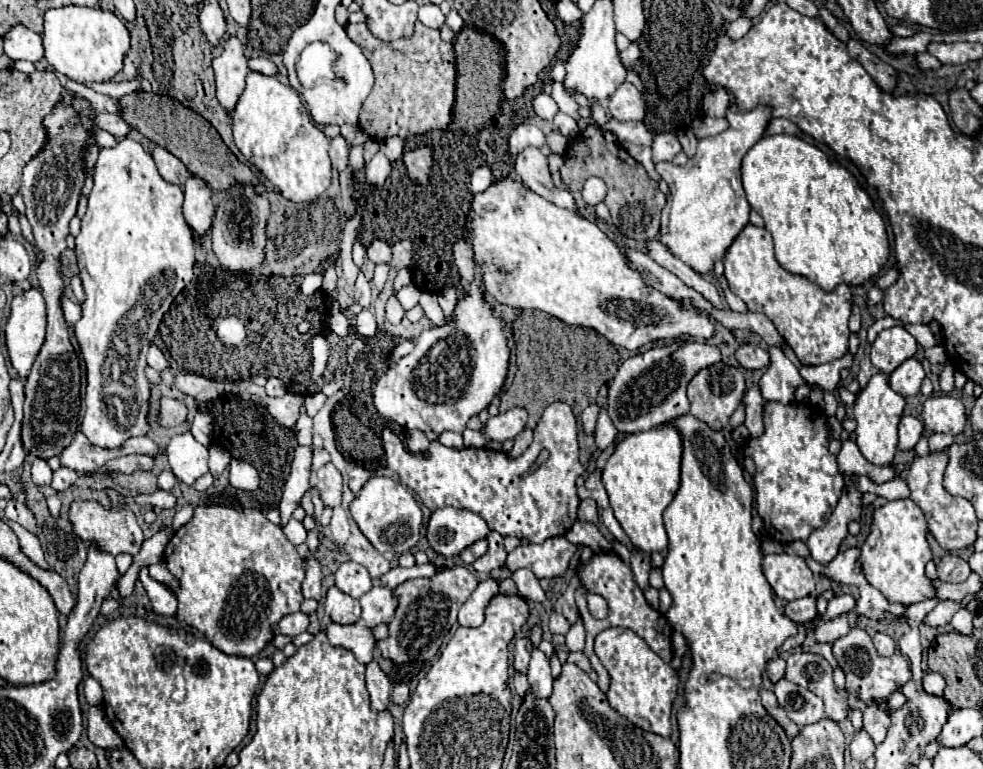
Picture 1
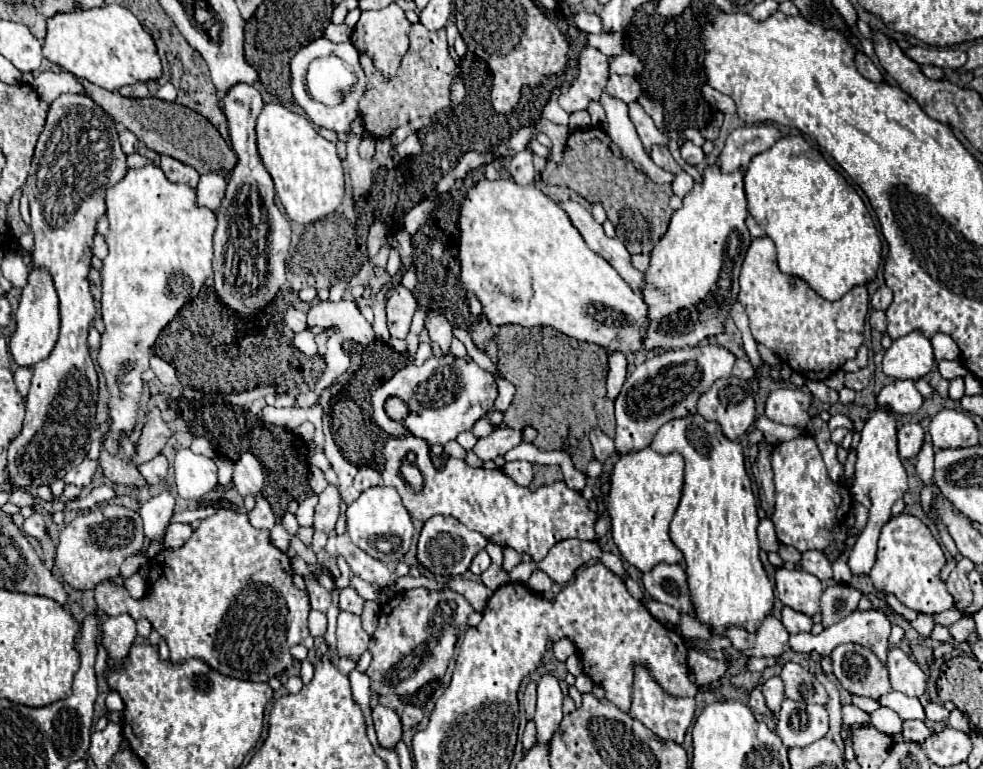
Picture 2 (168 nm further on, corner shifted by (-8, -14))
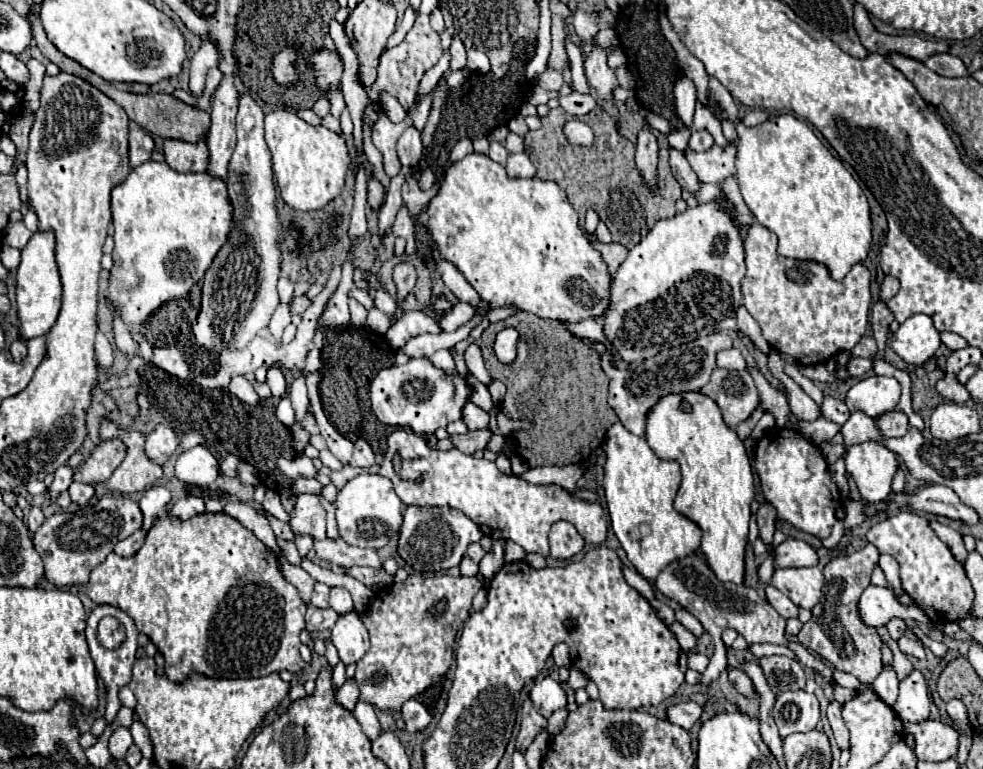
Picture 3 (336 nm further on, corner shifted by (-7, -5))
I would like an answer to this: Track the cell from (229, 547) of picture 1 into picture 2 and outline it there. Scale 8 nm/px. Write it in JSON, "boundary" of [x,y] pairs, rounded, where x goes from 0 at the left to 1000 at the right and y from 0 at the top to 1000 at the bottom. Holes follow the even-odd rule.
{"boundary":[[[224,662],[216,672],[205,675],[203,685],[181,717],[167,714],[153,730],[153,771],[142,782],[136,782],[126,763],[116,763],[112,756],[100,758],[96,769],[100,792],[108,800],[122,800],[130,795],[136,805],[149,802],[169,831],[173,841],[173,860],[183,862],[199,854],[228,878],[250,886],[273,886],[297,865],[295,844],[315,826],[315,779],[311,769],[299,761],[297,750],[299,743],[295,724],[277,709],[275,691],[256,685],[250,667]]]}

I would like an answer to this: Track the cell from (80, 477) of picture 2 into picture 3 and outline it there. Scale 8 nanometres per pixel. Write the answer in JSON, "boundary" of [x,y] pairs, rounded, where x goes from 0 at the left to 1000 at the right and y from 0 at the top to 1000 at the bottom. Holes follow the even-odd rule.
{"boundary":[[[70,606],[58,609],[58,611],[56,611],[56,624],[54,624],[54,629],[48,635],[50,642],[52,642],[52,645],[60,645],[64,637],[68,637],[70,629],[72,629],[72,619],[74,619],[74,609],[70,609]]]}

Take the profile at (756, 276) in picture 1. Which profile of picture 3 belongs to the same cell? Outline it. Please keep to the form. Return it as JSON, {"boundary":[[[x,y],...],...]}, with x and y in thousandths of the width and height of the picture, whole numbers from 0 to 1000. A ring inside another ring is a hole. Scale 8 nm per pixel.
{"boundary":[[[768,289],[758,304],[758,343],[760,356],[754,367],[758,401],[770,416],[782,450],[805,460],[813,473],[837,473],[858,455],[866,455],[882,429],[882,411],[886,398],[886,354],[878,343],[870,343],[858,364],[847,364],[841,346],[827,338],[807,338],[790,330],[790,304]]]}

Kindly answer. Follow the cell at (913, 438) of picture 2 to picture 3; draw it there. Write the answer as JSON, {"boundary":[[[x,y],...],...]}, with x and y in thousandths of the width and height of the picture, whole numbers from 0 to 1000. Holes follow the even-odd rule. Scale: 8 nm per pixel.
{"boundary":[[[906,533],[906,536],[900,536],[896,538],[892,546],[890,546],[892,557],[896,559],[898,567],[906,570],[906,567],[921,567],[923,557],[925,557],[925,549],[923,549],[923,541],[917,536],[917,533]]]}

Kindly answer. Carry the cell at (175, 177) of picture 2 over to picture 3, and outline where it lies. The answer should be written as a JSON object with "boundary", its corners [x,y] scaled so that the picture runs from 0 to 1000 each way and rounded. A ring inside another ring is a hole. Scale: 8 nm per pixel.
{"boundary":[[[209,174],[200,185],[168,182],[168,211],[180,224],[209,224],[213,213],[213,192]]]}

